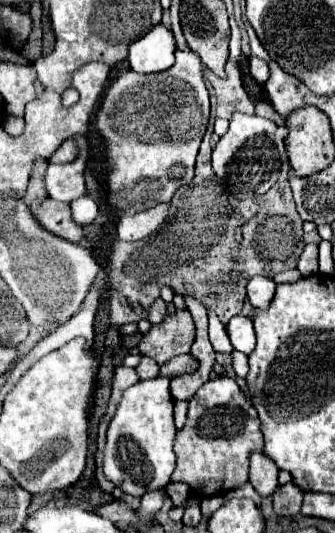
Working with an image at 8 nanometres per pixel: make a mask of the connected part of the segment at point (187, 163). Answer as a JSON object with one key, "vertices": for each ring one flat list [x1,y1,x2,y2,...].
{"vertices":[[177,50,175,58,177,62,169,70,157,74,125,72,117,76,109,86,109,90,105,92,105,98,97,112,97,126,105,126,105,142,107,142,107,164,109,164,107,202,113,210,121,210,121,212,129,208,137,210,137,212,129,210,119,218,117,222,119,240,135,242,159,230,169,214,169,204,161,204,161,202,171,202,175,190,179,186,189,184,195,176,197,150,209,122,209,92,203,80,201,58,191,50]]}

